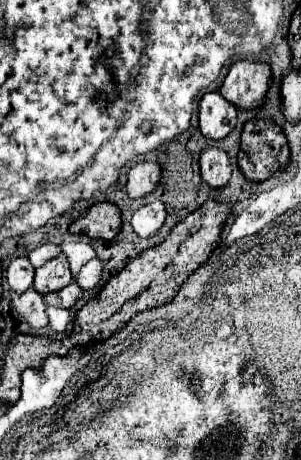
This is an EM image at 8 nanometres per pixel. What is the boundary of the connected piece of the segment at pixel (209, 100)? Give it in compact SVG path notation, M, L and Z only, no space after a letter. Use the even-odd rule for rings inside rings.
M208 91L200 99L200 131L208 139L226 137L236 125L236 107L218 91Z

